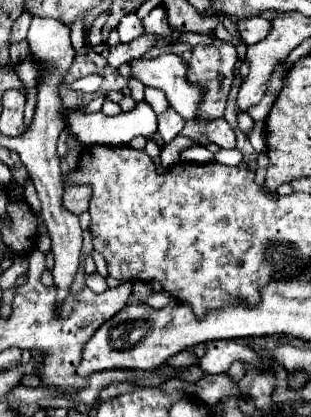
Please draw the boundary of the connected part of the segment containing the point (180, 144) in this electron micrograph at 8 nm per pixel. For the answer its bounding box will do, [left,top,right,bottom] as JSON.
[160,136,200,169]

